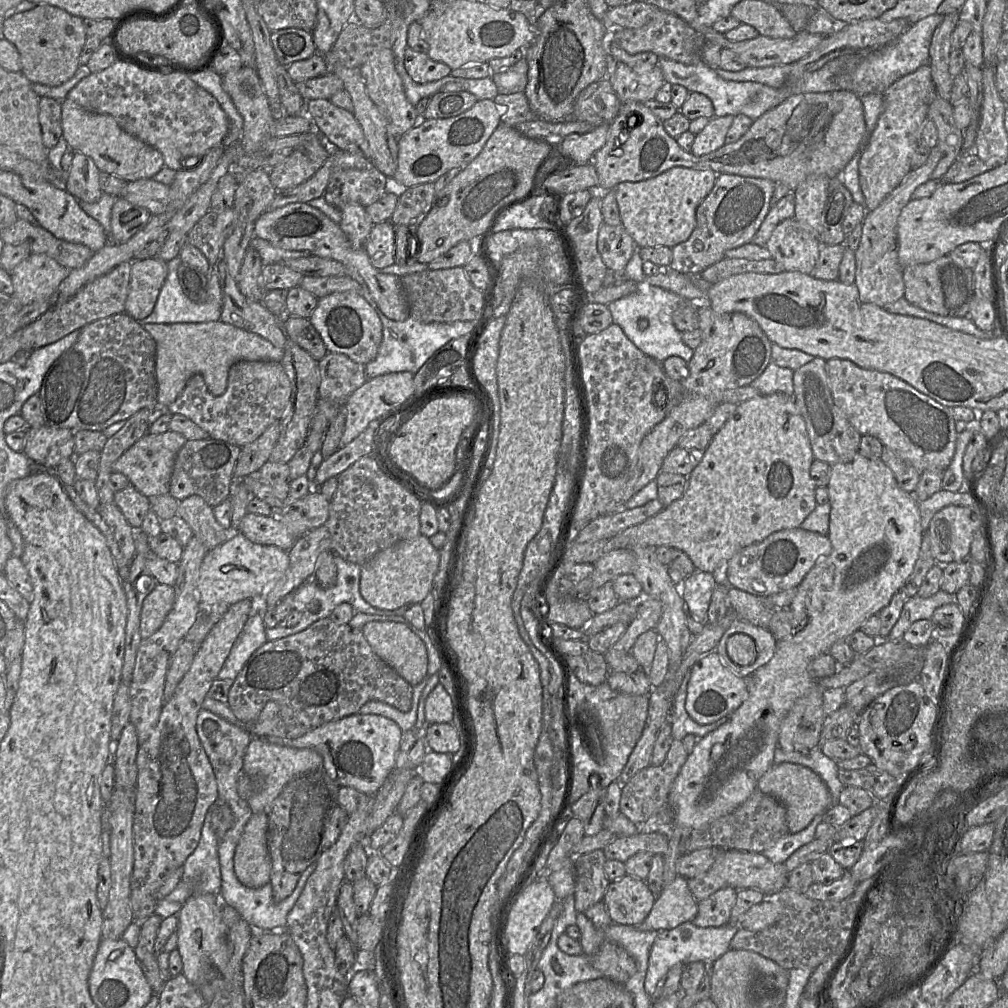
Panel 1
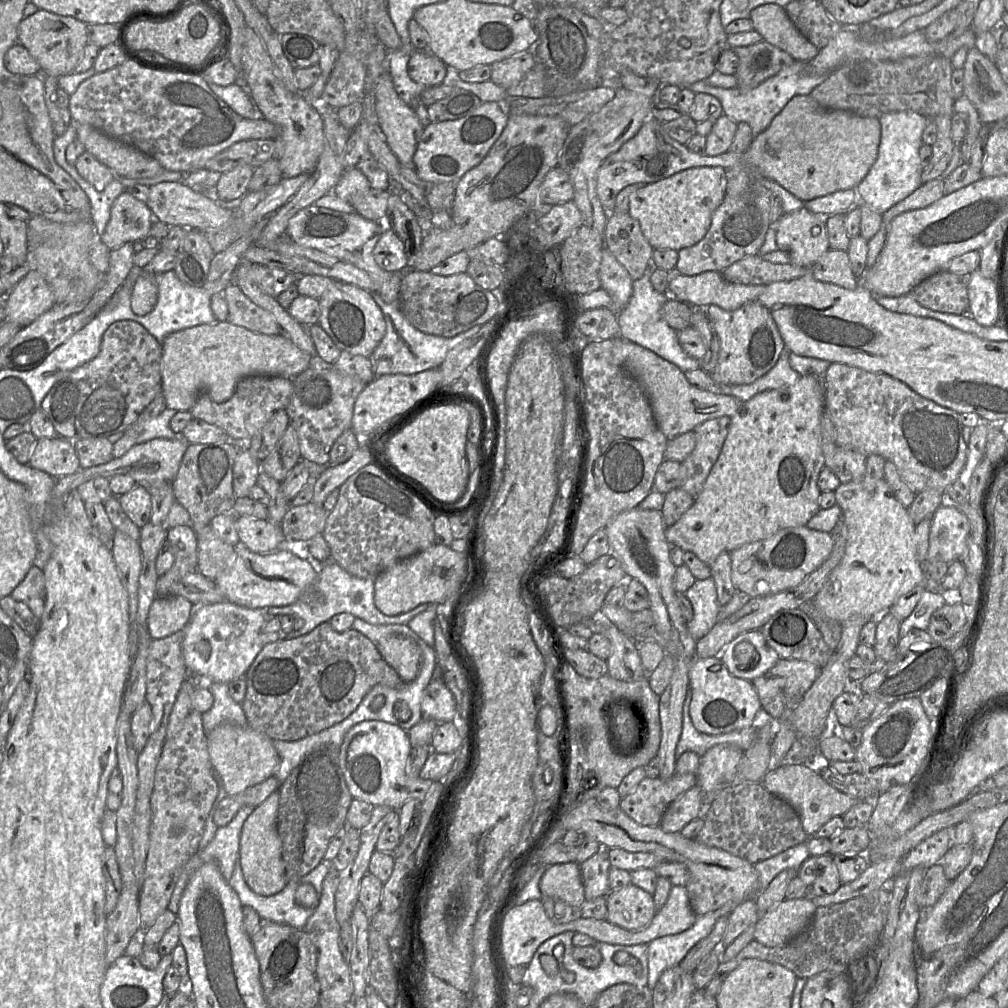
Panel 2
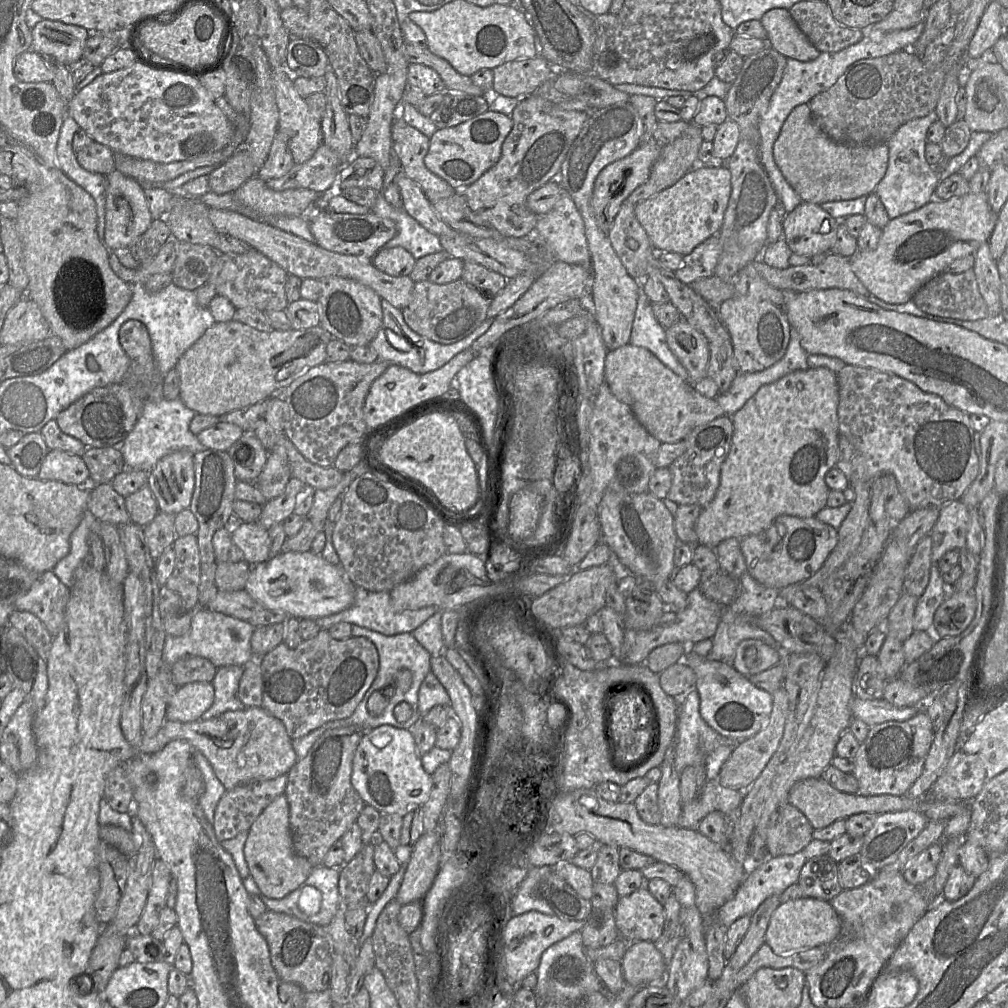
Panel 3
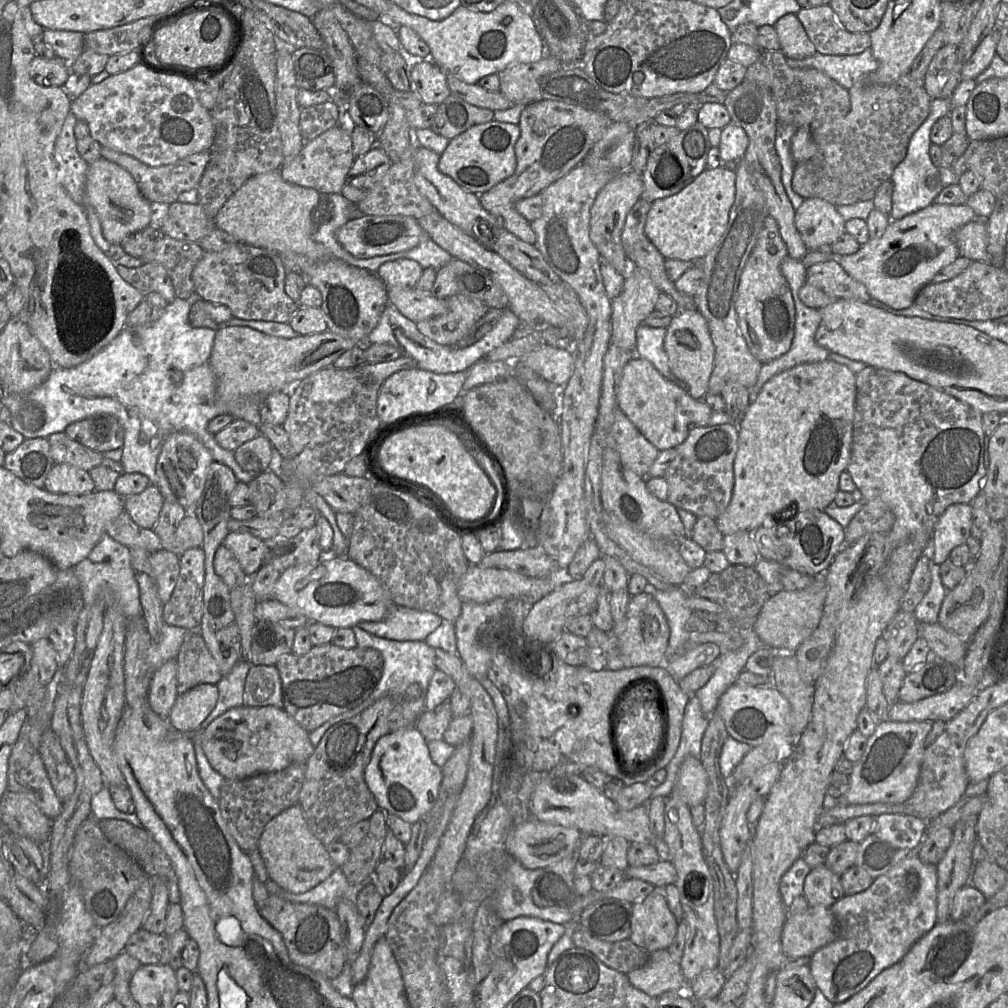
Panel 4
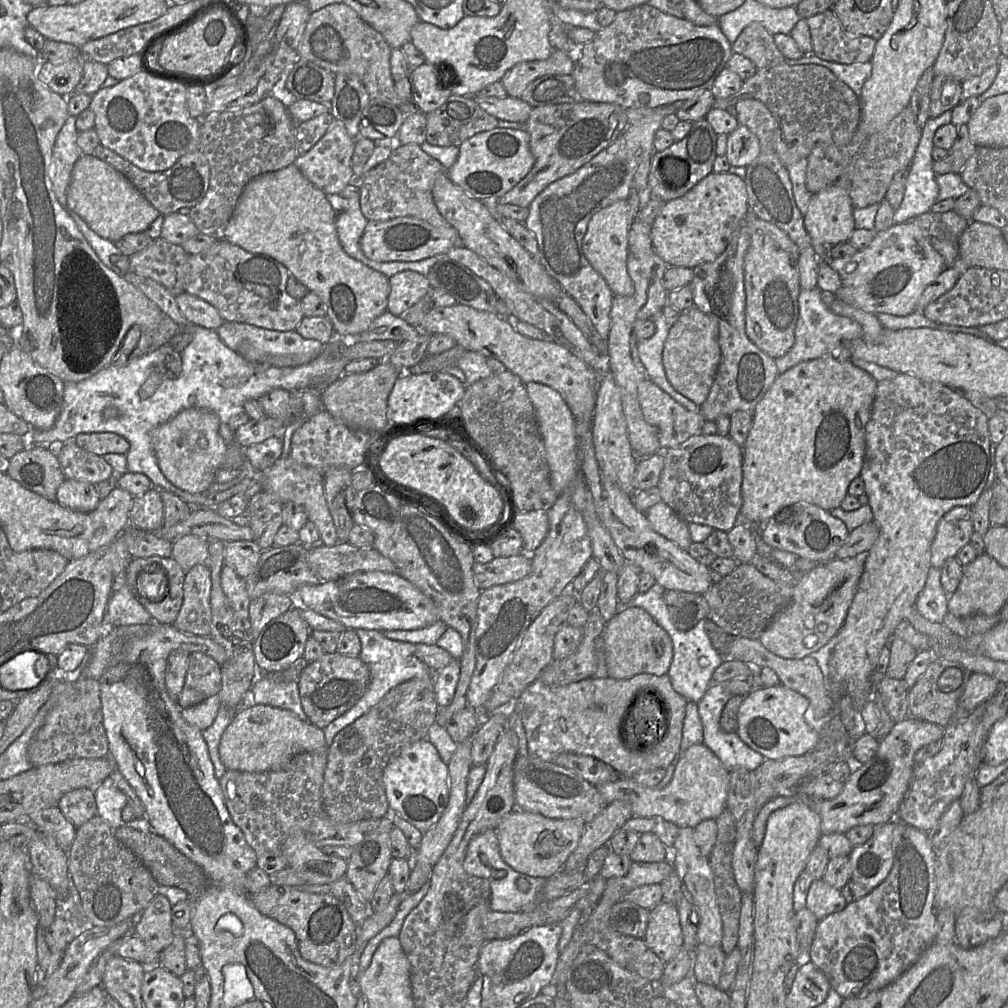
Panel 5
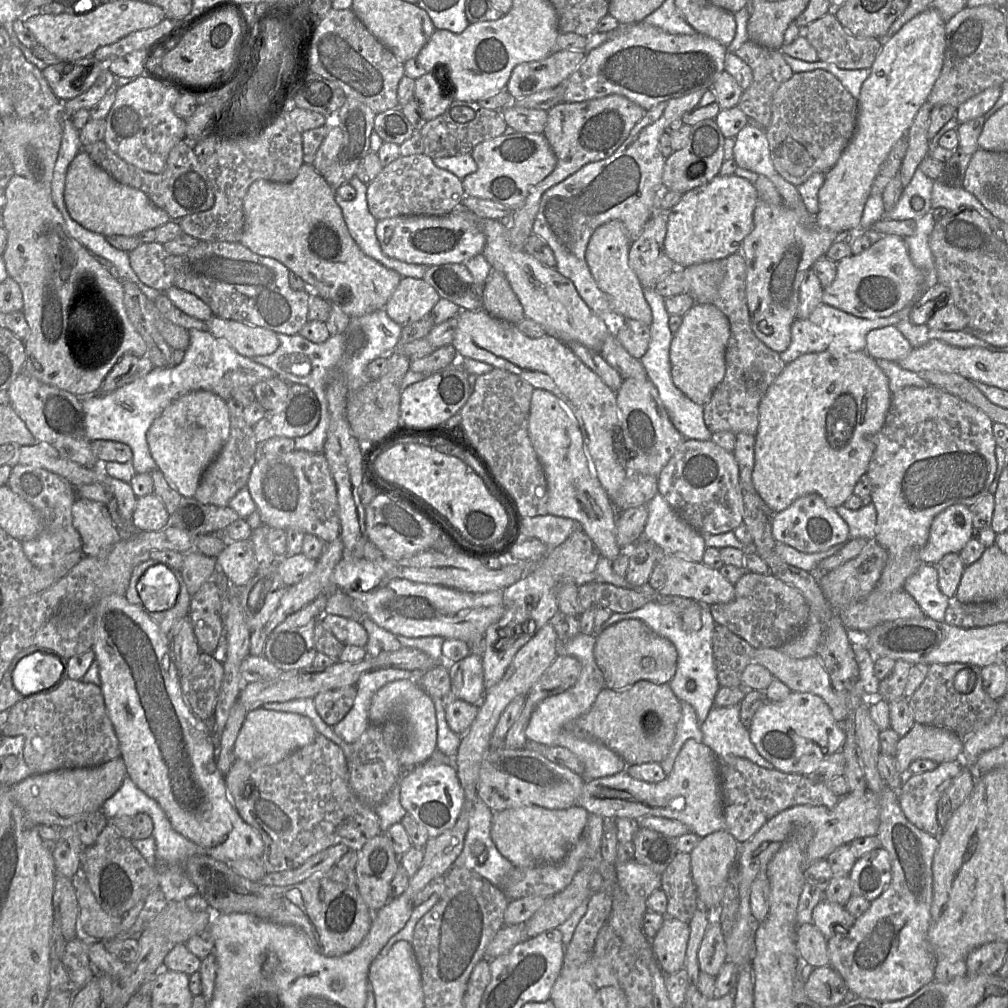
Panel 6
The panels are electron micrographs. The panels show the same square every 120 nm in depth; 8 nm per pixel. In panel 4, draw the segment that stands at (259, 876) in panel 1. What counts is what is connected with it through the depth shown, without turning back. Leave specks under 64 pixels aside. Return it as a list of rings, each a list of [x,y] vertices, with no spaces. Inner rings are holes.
[[[299,804],[287,808],[266,824],[258,842],[258,851],[269,879],[294,894],[309,891],[336,869],[326,846],[310,831]]]

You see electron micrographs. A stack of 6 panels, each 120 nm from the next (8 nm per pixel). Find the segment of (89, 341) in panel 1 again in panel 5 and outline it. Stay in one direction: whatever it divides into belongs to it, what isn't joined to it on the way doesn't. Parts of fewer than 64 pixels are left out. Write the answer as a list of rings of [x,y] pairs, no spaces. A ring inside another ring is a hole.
[[[112,432],[80,433],[74,442],[80,448],[99,456],[109,453],[127,454],[130,448],[127,439]]]

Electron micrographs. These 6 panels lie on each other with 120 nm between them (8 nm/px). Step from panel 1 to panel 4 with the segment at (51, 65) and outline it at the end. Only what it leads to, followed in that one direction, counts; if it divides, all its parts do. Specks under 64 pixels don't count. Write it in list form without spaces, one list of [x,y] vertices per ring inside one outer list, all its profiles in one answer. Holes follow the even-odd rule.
[[[43,30],[41,38],[52,48],[56,58],[65,63],[74,62],[84,50],[84,34],[77,31]]]

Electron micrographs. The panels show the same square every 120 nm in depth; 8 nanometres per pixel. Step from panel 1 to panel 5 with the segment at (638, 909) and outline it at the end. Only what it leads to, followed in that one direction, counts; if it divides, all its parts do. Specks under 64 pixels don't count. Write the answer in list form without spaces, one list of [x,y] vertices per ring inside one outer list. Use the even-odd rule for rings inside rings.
[[[662,901],[649,911],[644,941],[664,963],[675,958],[684,937],[676,905]]]

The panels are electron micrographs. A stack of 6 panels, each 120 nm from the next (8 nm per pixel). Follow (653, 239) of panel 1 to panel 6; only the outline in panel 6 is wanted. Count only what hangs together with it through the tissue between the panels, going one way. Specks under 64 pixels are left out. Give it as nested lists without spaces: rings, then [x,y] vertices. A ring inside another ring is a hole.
[[[715,176],[710,182],[684,193],[668,214],[664,252],[678,268],[723,259],[741,252],[744,238],[753,229],[758,194],[747,179]]]

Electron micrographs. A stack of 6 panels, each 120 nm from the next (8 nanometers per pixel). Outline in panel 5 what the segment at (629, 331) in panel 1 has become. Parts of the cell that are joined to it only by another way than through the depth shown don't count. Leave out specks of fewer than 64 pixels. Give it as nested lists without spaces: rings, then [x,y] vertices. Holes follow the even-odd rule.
[[[662,310],[656,312],[651,318],[656,328],[654,334],[650,338],[637,342],[638,355],[648,378],[687,410],[699,411],[699,406],[677,392],[667,380],[662,363],[662,353],[670,327],[665,322]]]

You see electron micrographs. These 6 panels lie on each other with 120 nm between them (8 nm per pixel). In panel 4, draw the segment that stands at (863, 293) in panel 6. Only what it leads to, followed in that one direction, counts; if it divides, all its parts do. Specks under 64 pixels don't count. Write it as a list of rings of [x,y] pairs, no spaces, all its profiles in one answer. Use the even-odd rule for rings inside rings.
[[[933,203],[900,220],[891,221],[880,238],[870,239],[854,254],[828,255],[817,250],[809,250],[801,262],[805,267],[810,267],[833,260],[852,278],[862,283],[872,298],[894,309],[902,310],[913,305],[919,290],[929,284],[943,267],[953,263],[960,256],[955,233],[963,225],[974,220],[982,219],[979,219],[967,204]]]

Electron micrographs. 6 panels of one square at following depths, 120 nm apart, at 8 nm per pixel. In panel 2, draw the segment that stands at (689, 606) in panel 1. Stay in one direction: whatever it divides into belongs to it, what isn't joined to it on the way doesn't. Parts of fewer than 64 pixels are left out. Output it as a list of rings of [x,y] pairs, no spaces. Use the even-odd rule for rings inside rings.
[[[713,577],[696,579],[685,595],[691,601],[694,611],[693,619],[687,623],[688,631],[698,640],[708,634],[718,622],[720,604]]]

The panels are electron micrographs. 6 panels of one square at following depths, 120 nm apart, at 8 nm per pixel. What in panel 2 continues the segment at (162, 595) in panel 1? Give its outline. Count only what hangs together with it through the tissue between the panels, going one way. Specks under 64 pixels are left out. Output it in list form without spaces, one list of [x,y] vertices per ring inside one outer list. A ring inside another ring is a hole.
[[[182,595],[156,597],[148,612],[148,631],[151,638],[161,639],[184,630],[193,613],[193,603]]]

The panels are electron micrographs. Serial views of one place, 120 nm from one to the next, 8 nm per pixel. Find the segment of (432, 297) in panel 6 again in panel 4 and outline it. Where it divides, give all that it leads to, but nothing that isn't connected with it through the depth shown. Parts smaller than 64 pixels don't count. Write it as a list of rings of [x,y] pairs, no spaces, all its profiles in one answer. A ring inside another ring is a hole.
[[[403,258],[383,263],[377,271],[377,276],[386,287],[415,288],[422,271],[423,268],[418,262]]]

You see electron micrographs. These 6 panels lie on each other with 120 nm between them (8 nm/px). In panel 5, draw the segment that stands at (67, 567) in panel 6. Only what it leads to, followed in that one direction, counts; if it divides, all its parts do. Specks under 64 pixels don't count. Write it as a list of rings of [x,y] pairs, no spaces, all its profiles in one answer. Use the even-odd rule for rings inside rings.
[[[51,445],[23,449],[9,461],[6,473],[12,479],[50,501],[57,501],[57,490],[66,477]]]

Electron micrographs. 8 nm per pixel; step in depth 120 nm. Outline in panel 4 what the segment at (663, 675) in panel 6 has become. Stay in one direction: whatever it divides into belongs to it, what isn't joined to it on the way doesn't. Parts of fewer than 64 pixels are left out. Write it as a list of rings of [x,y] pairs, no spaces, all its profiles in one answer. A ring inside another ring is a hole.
[[[651,591],[631,596],[623,618],[612,629],[625,667],[652,666],[666,668],[670,628],[667,618]]]

